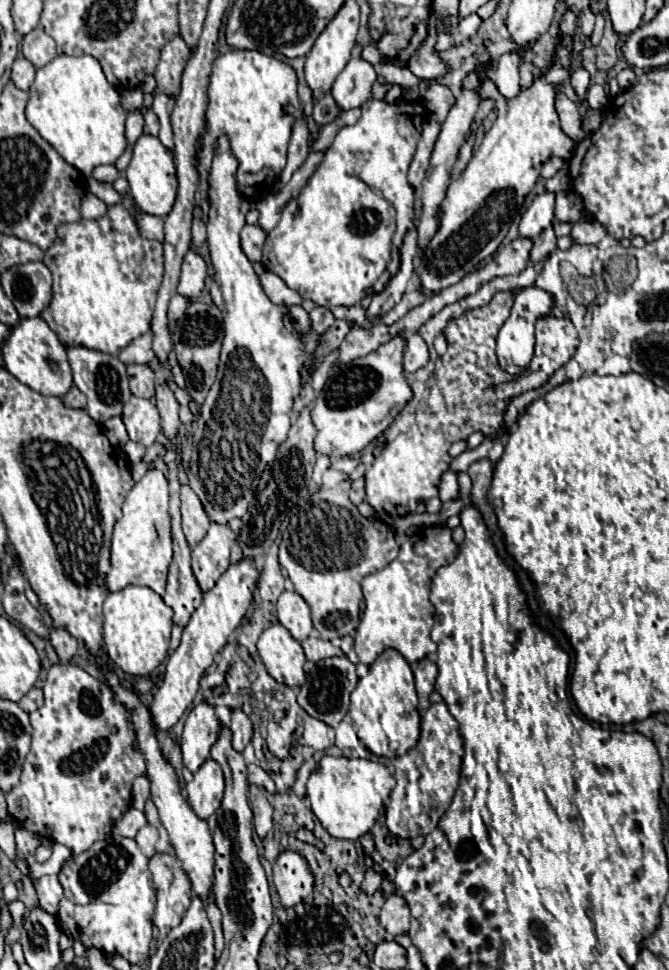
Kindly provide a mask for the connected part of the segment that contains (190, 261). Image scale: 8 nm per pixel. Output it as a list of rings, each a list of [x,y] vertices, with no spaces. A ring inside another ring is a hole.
[[[189,250],[183,258],[181,276],[179,276],[179,284],[177,284],[177,294],[185,296],[189,300],[199,298],[201,290],[205,286],[205,276],[207,276],[205,260],[195,250]]]

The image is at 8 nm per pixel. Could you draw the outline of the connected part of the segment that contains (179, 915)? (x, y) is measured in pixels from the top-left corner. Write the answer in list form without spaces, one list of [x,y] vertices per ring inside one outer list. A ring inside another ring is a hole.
[[[155,854],[149,860],[149,870],[157,892],[153,924],[159,930],[171,930],[183,920],[191,904],[189,878],[173,854]]]

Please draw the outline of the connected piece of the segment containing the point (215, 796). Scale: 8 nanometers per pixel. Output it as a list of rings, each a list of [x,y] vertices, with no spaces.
[[[207,760],[195,774],[193,780],[187,782],[187,800],[201,816],[201,820],[207,820],[217,808],[221,806],[221,796],[223,796],[223,772],[215,760]]]

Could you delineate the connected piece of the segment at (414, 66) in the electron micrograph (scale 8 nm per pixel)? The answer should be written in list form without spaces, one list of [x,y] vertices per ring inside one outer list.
[[[431,16],[429,20],[429,34],[425,38],[425,42],[421,44],[421,48],[411,56],[409,60],[409,70],[423,78],[423,80],[429,80],[429,78],[439,78],[447,72],[447,66],[437,58],[435,50],[433,50],[433,44],[435,44],[435,38],[437,38],[437,32],[435,32],[435,18]]]

